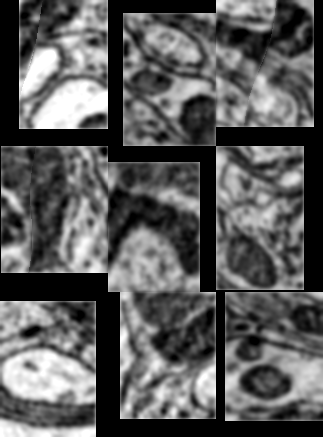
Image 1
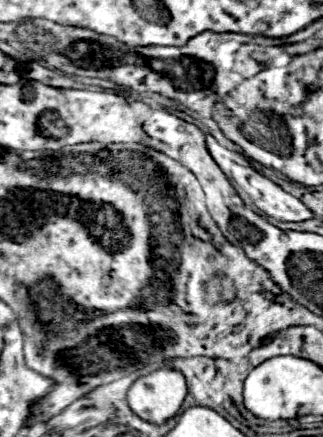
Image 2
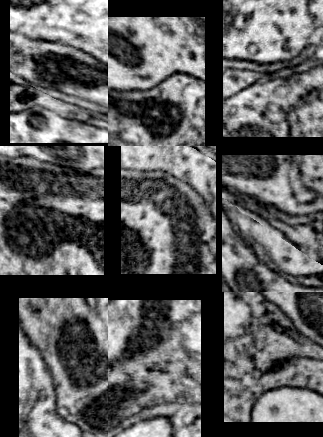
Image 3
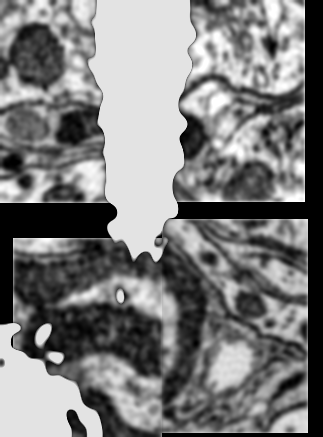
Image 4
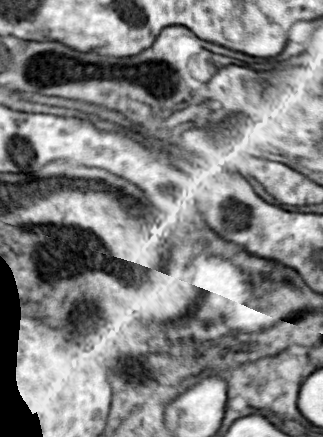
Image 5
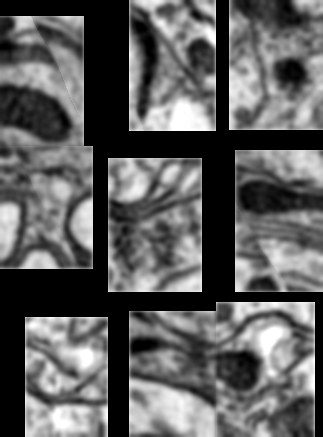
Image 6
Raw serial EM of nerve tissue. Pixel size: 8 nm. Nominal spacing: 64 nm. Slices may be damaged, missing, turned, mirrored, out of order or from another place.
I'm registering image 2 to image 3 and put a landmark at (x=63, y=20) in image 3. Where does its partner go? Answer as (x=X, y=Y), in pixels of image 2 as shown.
(x=90, y=5)

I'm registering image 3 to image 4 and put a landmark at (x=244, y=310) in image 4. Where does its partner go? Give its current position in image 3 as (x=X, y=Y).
(x=239, y=283)

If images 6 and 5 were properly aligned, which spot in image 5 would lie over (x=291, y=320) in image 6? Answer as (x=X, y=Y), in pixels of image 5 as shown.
(x=195, y=33)

